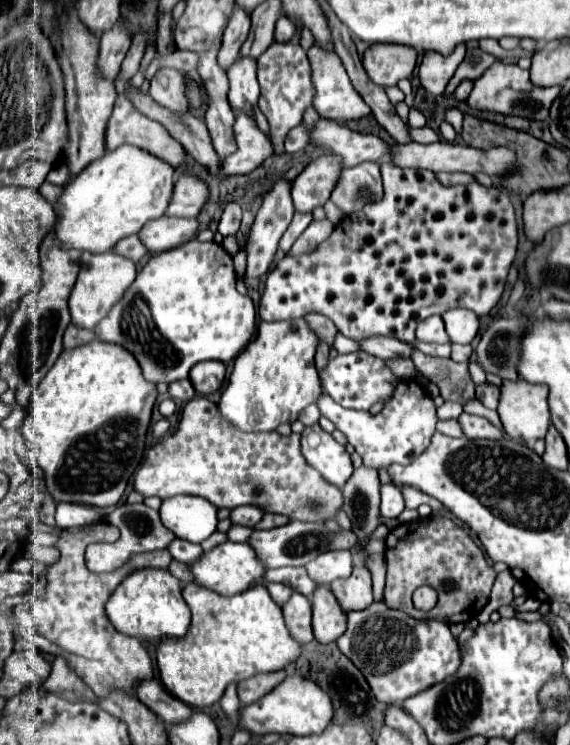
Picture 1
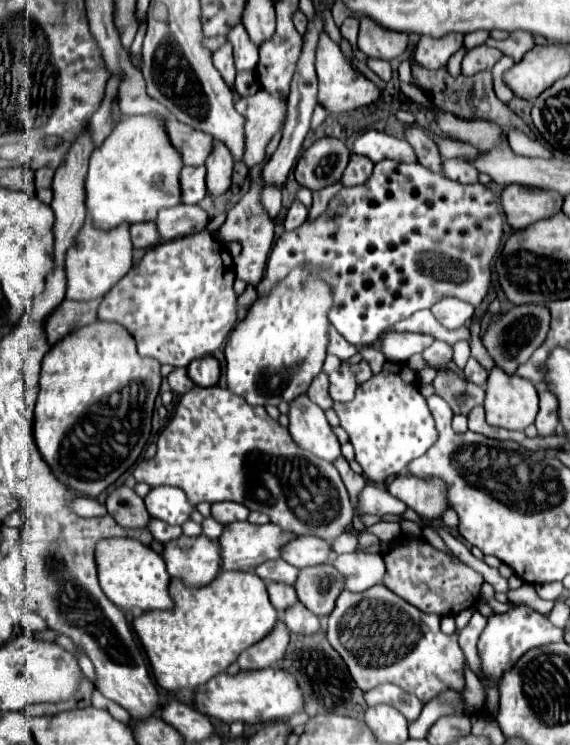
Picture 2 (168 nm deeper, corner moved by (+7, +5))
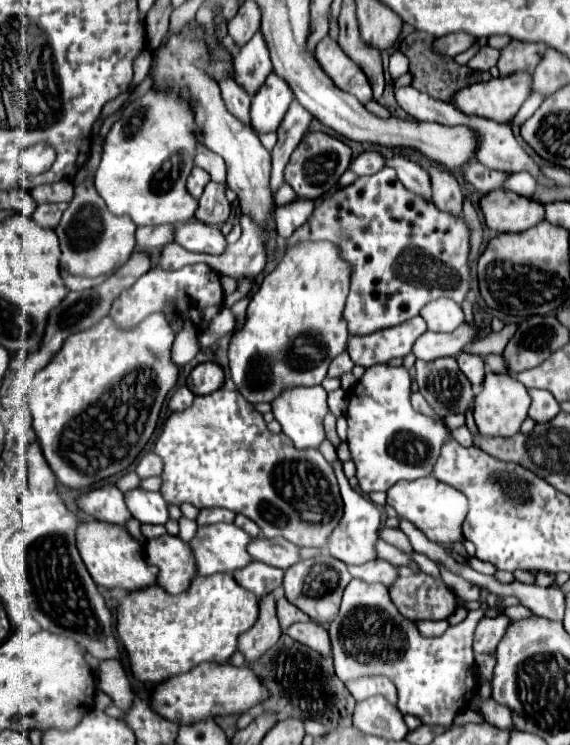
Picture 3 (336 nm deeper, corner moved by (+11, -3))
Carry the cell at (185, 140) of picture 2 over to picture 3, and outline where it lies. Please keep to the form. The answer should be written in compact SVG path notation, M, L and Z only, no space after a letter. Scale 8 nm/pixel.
M198 146L198 154L196 154L194 164L198 168L206 170L214 182L226 184L226 164L224 164L222 156L216 156L212 150L208 150L204 146Z

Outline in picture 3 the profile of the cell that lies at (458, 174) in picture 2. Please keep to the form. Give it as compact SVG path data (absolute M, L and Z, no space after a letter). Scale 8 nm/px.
M470 162L464 168L464 180L468 180L476 192L486 194L492 192L496 188L502 188L502 184L508 180L508 172L498 172L498 170L490 170L480 162Z

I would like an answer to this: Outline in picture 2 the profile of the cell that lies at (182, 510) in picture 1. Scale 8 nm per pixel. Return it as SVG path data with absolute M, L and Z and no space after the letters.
M158 486L152 488L148 492L148 496L144 498L148 514L152 518L164 520L172 526L182 526L184 522L188 522L192 518L194 512L194 504L190 504L190 500L184 496L184 490L174 488L174 486Z

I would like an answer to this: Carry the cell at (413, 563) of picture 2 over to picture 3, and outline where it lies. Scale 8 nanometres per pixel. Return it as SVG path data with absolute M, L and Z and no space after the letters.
M400 568L400 578L390 586L390 598L408 620L444 620L456 610L456 596L442 580L424 572L412 572L410 568Z

